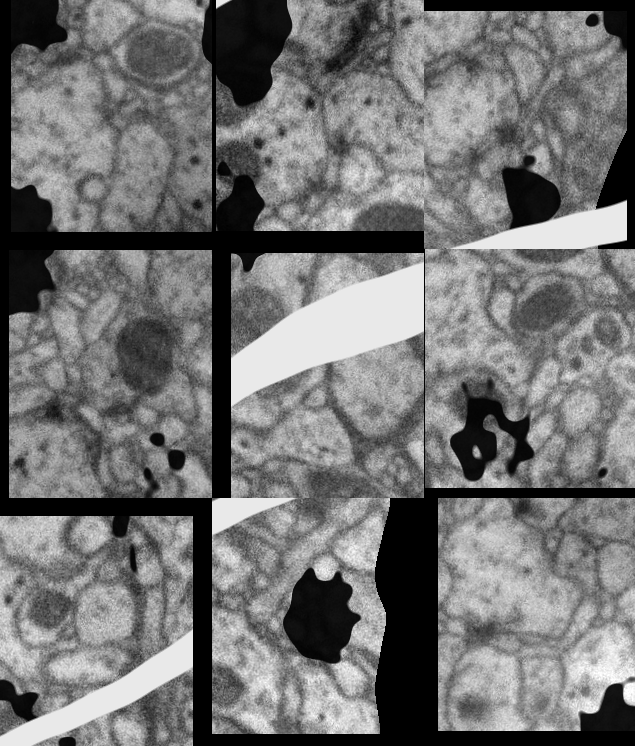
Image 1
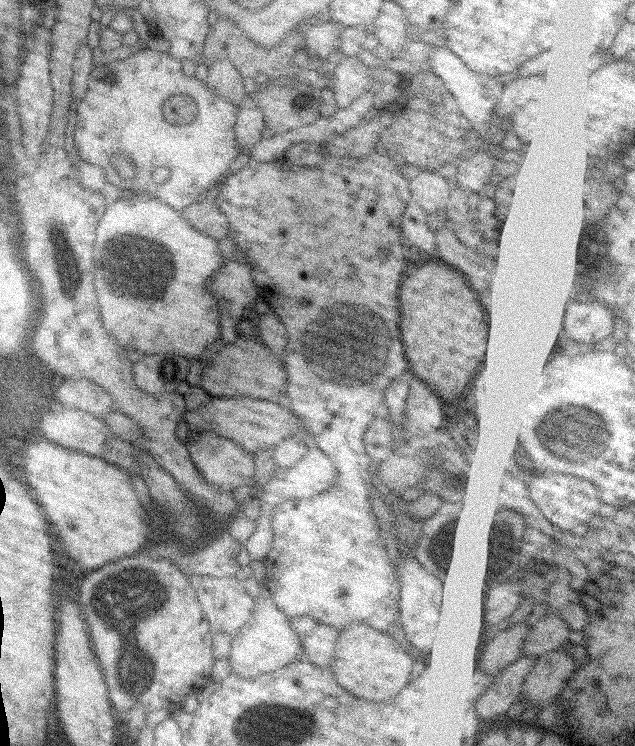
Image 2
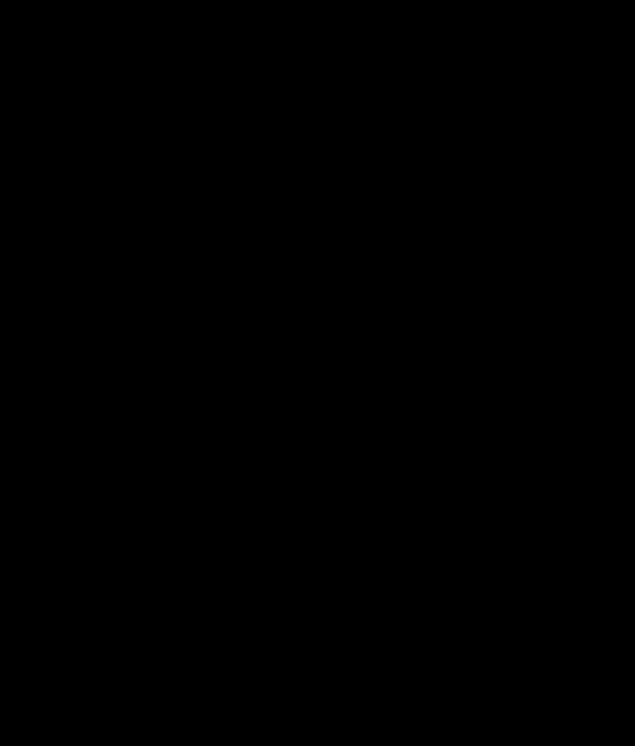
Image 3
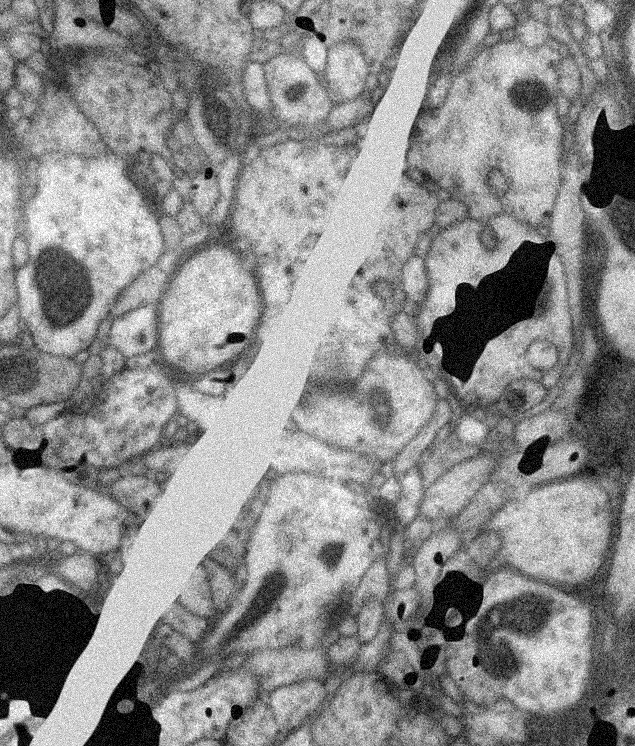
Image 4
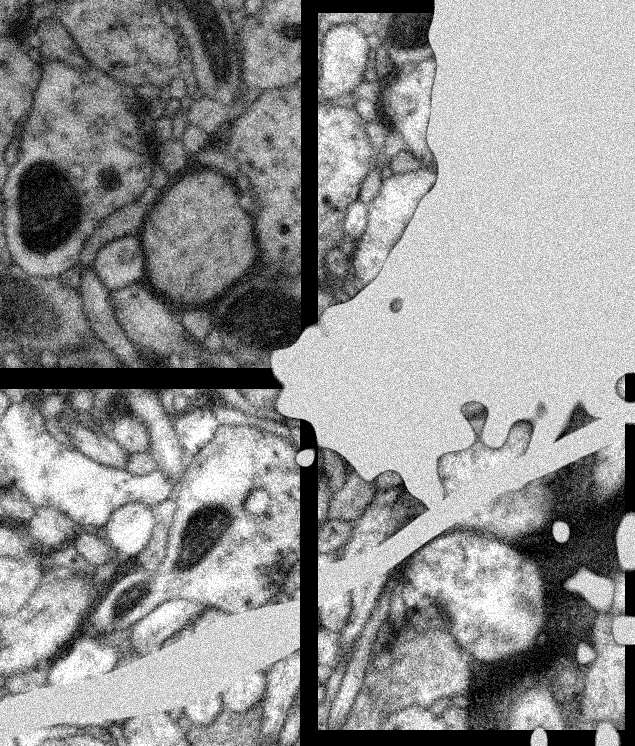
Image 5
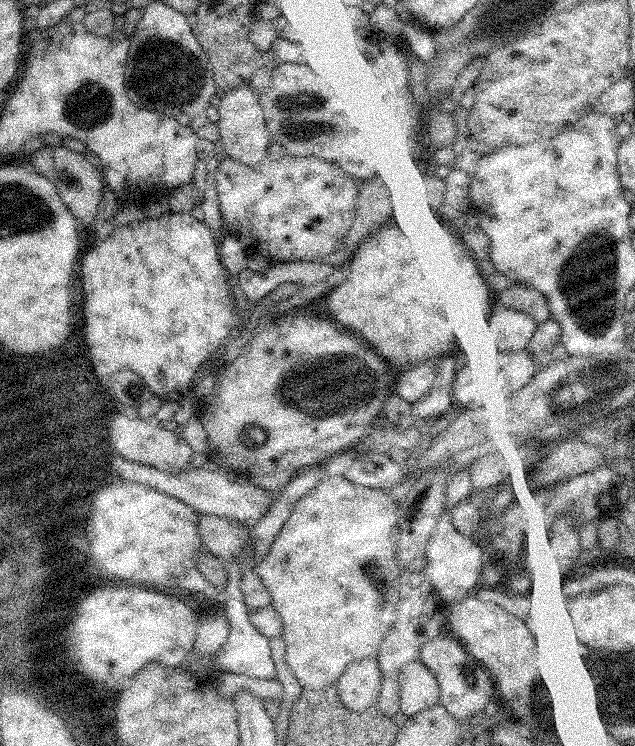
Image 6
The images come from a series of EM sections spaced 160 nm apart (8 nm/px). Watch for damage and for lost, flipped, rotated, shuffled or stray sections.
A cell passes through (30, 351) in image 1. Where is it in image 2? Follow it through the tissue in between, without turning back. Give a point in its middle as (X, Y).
(351, 78)

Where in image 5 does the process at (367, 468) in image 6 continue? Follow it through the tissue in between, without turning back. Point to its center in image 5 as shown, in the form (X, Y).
(194, 431)

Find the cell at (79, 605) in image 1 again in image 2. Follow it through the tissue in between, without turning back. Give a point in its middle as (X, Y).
(243, 369)

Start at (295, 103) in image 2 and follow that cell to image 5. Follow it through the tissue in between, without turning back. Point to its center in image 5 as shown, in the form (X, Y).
(286, 41)

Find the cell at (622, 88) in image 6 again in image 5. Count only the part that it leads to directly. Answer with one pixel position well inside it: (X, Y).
(56, 43)

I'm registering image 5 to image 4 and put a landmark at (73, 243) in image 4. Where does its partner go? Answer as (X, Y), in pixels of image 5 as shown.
(62, 166)

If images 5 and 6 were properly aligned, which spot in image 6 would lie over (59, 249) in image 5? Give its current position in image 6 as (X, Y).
(572, 324)

